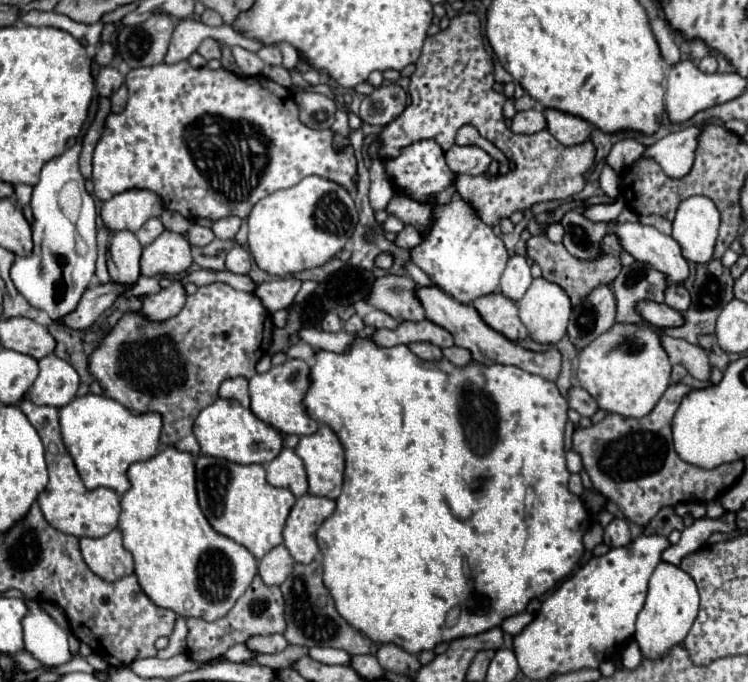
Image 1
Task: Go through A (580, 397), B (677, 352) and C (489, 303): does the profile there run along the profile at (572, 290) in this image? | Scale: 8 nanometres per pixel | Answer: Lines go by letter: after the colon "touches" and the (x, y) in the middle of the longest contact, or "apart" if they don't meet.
A: apart
B: apart
C: apart

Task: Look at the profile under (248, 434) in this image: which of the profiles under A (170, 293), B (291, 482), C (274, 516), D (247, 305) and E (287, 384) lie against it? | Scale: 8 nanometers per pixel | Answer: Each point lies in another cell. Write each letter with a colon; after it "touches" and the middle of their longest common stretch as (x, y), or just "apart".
A: apart
B: touches (275, 456)
C: touches (231, 460)
D: touches (194, 421)
E: touches (265, 422)

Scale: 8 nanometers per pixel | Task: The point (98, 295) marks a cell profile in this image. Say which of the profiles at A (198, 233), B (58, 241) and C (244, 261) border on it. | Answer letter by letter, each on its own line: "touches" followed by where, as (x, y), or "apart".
A: apart
B: touches (78, 303)
C: apart

